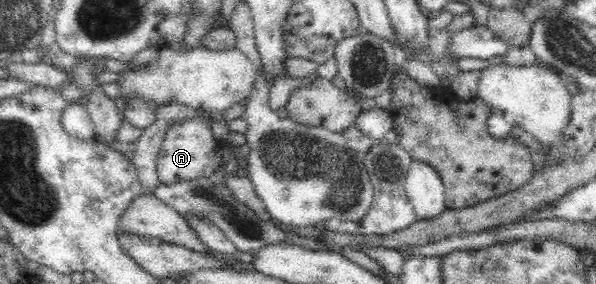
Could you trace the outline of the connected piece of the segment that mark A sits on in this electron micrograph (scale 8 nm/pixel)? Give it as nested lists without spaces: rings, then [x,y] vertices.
[[[187,118],[173,122],[166,131],[165,139],[157,155],[157,177],[160,183],[170,184],[195,180],[213,175],[218,167],[215,152],[219,142],[211,134],[211,121],[203,118]]]

